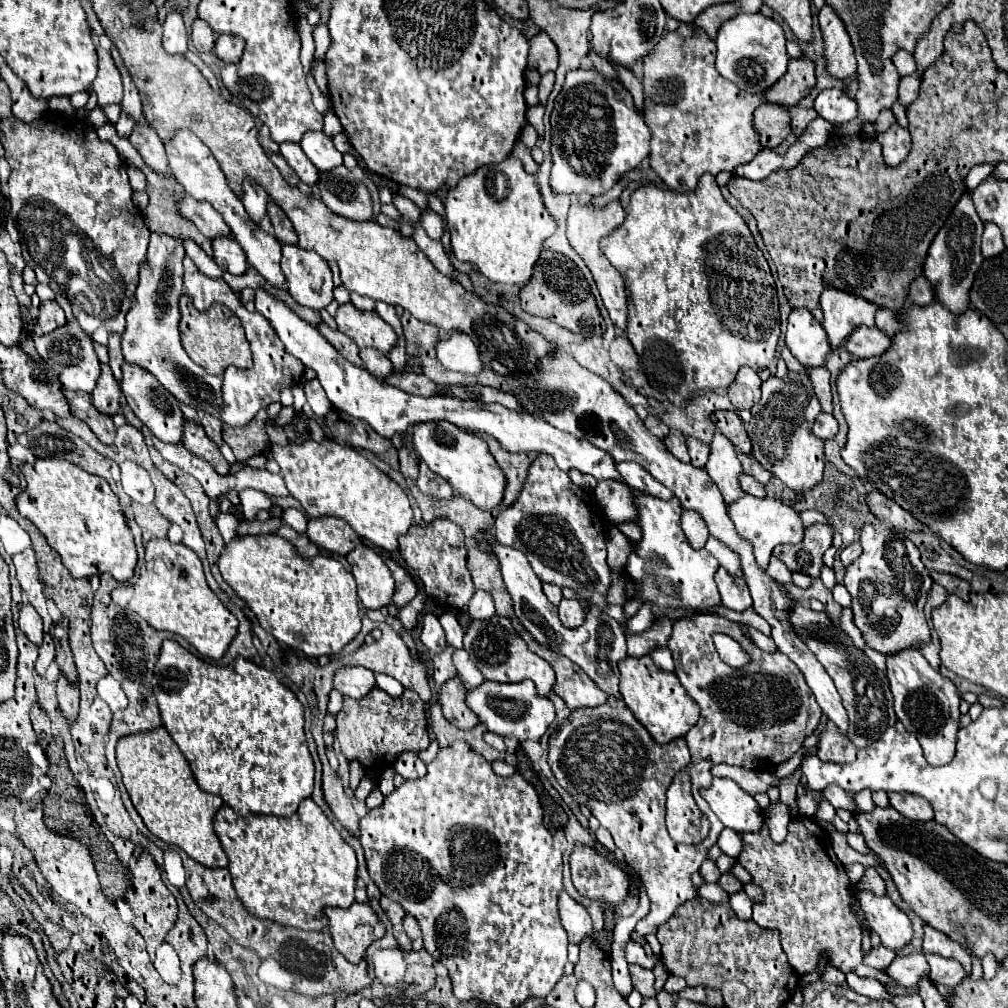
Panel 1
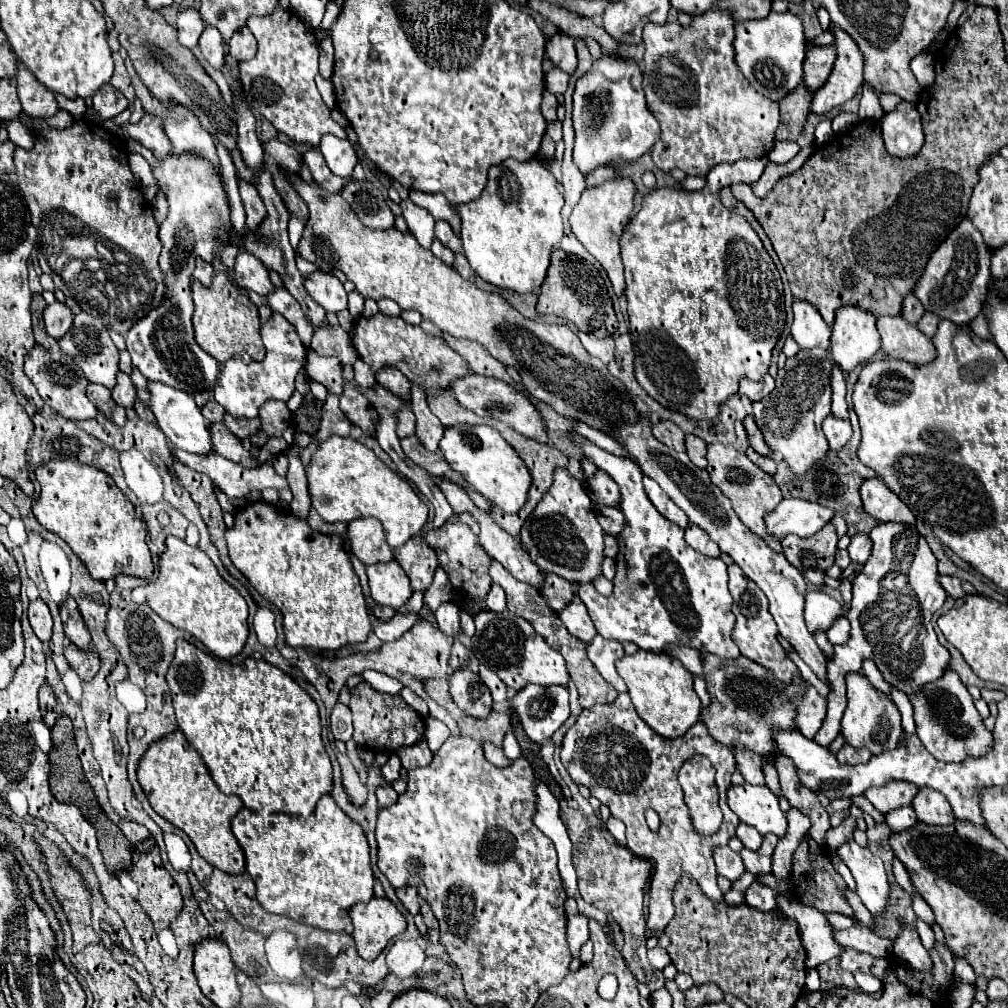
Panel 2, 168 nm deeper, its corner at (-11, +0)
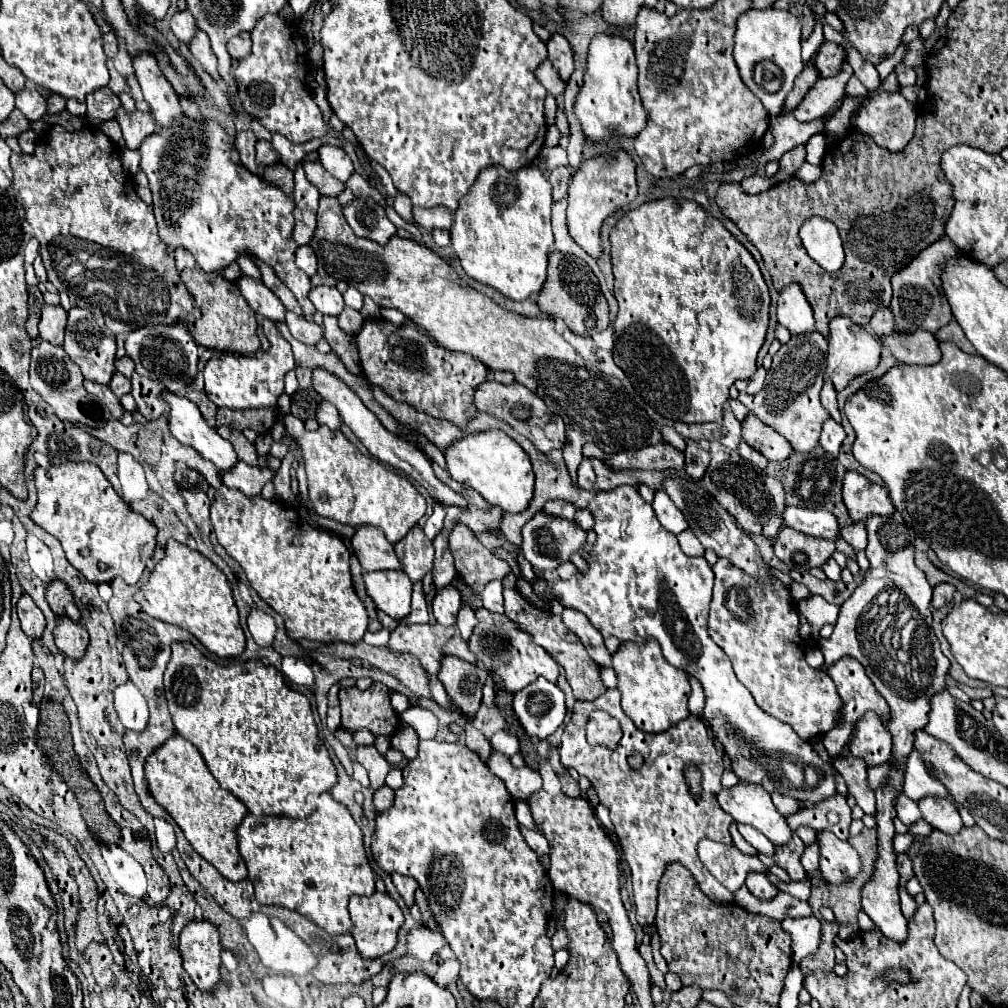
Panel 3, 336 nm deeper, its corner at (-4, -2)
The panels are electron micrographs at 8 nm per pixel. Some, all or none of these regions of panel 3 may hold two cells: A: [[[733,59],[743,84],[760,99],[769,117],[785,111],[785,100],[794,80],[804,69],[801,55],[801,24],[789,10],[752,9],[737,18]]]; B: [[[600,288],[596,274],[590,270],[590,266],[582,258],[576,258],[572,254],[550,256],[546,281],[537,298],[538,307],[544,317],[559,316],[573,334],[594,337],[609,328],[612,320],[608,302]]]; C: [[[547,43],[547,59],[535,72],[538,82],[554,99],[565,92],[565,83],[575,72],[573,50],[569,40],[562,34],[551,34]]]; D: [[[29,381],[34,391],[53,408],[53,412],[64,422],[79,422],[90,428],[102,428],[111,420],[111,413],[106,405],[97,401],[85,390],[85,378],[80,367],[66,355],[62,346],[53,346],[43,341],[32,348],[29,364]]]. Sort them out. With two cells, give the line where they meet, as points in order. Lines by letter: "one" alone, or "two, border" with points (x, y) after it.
A: one
B: one
C: two, border (547, 58), (555, 71), (564, 83)
D: one

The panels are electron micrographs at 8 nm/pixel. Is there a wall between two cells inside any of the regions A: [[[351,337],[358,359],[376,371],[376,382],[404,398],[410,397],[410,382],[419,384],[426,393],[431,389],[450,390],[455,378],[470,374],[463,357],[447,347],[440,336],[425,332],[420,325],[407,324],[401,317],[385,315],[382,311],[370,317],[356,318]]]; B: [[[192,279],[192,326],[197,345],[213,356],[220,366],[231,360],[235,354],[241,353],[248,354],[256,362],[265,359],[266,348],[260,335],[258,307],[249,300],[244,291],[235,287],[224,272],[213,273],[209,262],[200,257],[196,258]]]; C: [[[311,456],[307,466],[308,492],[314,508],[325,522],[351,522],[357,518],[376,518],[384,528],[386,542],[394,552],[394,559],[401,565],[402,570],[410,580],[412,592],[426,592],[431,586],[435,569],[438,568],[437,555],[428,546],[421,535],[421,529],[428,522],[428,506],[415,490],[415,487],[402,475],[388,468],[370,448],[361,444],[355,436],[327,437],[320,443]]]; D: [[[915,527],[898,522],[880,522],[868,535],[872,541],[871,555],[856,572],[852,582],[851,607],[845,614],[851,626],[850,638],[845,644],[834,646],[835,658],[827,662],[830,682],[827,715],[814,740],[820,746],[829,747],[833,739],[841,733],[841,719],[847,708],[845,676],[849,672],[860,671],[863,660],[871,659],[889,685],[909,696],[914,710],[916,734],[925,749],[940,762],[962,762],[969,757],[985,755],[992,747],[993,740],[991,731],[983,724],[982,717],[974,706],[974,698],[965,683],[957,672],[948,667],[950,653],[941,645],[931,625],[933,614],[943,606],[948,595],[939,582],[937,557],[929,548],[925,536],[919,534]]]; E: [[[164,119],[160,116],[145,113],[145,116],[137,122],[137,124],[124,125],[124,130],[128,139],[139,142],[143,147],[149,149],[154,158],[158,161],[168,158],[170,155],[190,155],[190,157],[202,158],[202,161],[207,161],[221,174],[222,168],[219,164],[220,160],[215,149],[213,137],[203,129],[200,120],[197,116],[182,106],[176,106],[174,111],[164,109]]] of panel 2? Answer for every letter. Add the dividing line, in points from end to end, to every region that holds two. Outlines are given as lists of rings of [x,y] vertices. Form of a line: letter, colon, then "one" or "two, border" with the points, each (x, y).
A: two, border (376, 371), (385, 365), (392, 365), (410, 381)
B: two, border (213, 273), (209, 285), (204, 285), (197, 279), (193, 280)
C: two, border (420, 534), (414, 535), (402, 545), (393, 549)
D: two, border (947, 666), (935, 680), (929, 681), (915, 692), (907, 694)
E: two, border (164, 119), (162, 121), (162, 128), (170, 141), (173, 154)

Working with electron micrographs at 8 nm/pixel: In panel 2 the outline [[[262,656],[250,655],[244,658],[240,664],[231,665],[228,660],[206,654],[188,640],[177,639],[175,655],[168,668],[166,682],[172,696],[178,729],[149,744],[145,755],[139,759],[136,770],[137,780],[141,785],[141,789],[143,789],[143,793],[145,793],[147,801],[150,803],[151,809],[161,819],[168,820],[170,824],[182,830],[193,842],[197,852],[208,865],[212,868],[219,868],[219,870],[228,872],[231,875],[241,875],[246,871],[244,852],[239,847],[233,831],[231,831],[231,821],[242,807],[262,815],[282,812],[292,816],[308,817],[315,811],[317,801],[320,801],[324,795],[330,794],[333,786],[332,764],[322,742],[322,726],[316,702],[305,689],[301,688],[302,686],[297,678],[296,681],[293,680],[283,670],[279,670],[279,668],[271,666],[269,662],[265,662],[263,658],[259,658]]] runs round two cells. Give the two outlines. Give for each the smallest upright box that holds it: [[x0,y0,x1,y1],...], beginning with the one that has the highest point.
[[166,639,333,817],[136,730,246,875]]

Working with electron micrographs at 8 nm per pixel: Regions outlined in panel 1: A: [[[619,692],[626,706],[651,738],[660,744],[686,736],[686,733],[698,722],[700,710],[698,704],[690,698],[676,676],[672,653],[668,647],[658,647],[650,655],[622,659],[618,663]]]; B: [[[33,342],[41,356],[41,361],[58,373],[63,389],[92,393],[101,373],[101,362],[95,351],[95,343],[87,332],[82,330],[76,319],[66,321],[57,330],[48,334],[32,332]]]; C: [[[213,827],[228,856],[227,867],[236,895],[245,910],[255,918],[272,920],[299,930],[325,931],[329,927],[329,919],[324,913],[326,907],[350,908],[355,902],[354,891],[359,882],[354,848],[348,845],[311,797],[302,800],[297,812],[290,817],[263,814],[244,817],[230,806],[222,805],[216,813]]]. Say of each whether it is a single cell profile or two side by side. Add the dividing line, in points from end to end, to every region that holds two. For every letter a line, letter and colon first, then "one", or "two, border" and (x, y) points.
A: two, border (650, 655), (658, 665), (673, 672)
B: one
C: one

